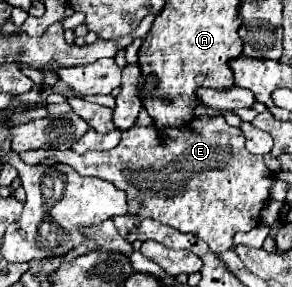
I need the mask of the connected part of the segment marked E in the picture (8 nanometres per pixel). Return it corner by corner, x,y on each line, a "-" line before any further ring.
199,112
191,124
183,128
159,130
155,126
133,126
123,132
121,142
109,152
89,150
79,156
73,150
41,150
41,154
49,160
71,166
81,176
95,176
113,182
127,194
127,210
131,214
159,220
179,232
191,232
205,240
213,252
233,248
233,236
237,232
249,232
259,224
259,212
269,198
269,186
273,182
273,174
263,164
263,156
247,152
245,136
239,128
229,126
223,116
211,118

